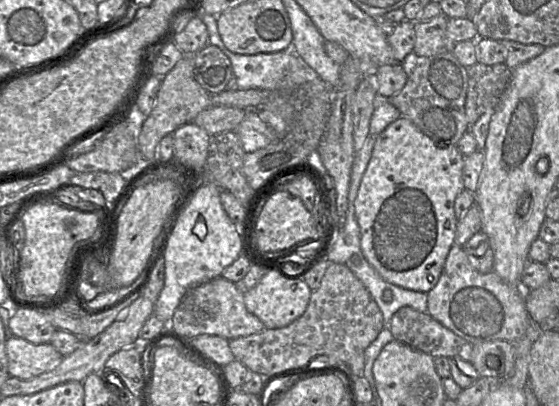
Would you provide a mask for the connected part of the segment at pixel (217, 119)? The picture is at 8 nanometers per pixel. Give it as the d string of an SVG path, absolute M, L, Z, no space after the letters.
M211 106L201 111L194 123L204 128L211 136L235 131L246 115L245 109L226 106Z

